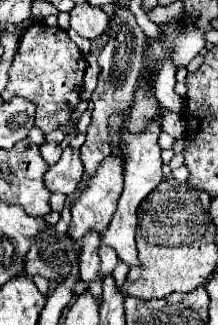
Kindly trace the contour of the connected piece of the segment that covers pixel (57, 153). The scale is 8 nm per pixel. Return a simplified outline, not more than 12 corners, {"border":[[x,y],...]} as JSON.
{"border":[[57,141],[41,145],[41,155],[49,165],[57,163],[63,147]]}

